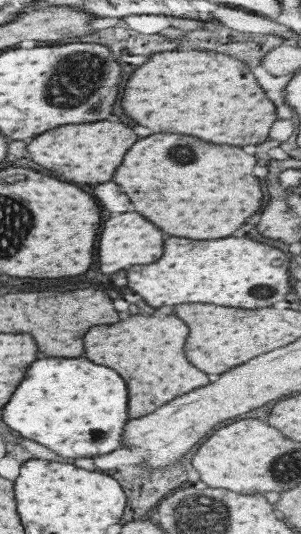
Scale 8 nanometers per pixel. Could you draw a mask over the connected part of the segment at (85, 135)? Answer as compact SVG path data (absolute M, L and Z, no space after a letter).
M118 121L78 123L74 127L56 127L34 137L26 145L26 153L36 165L52 171L58 179L90 185L90 183L110 181L114 169L122 161L122 155L136 139L138 137L130 131L130 127Z

